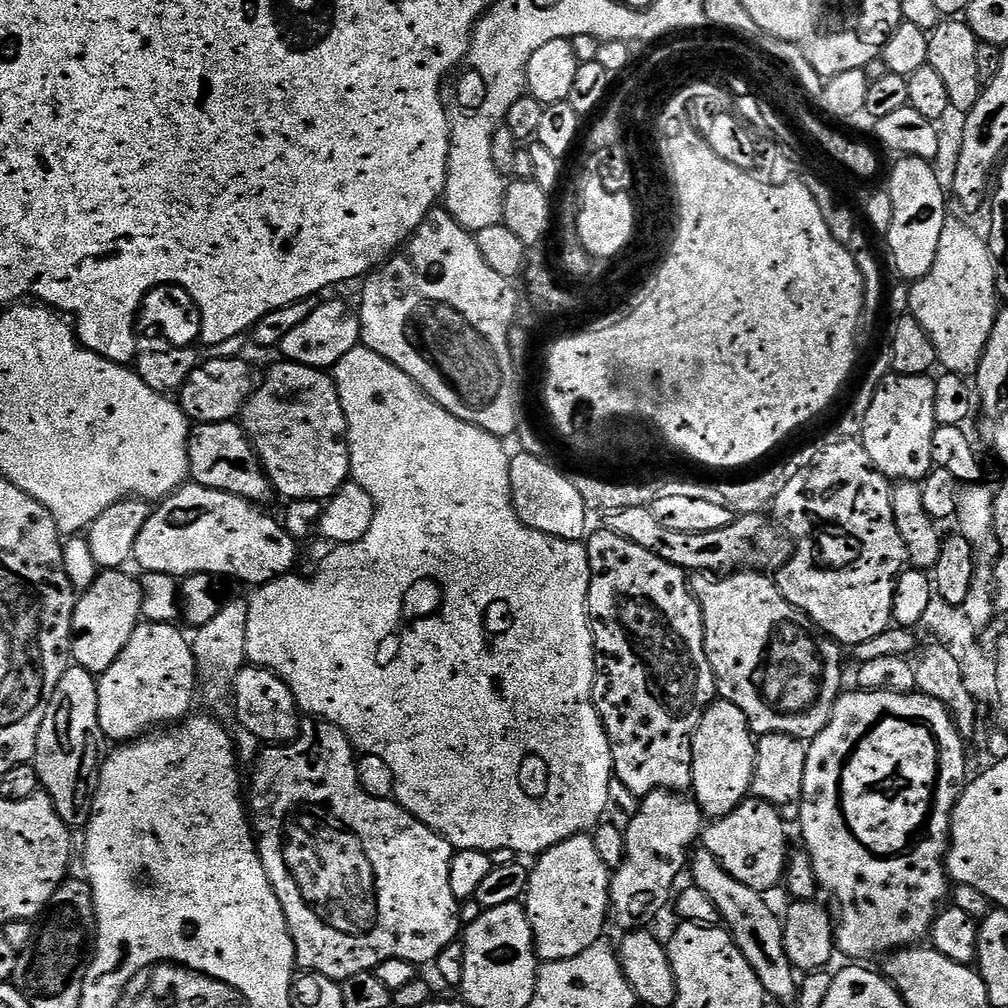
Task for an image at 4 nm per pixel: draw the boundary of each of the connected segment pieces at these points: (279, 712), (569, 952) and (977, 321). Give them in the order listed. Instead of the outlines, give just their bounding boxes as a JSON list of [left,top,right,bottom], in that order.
[[230,667,302,745],[522,834,612,961],[907,220,998,377]]

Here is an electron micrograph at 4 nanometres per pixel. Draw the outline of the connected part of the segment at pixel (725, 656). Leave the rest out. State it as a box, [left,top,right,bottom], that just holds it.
[690,570,845,742]

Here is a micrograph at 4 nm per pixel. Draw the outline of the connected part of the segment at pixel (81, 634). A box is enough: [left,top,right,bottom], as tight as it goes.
[72,570,141,674]

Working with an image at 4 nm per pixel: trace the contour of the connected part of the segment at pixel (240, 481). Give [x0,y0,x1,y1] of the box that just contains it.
[188,423,270,502]

